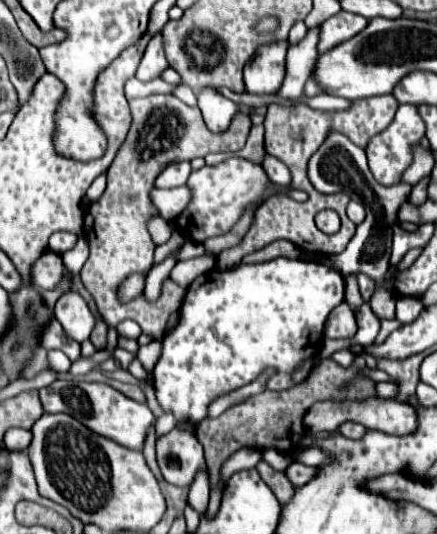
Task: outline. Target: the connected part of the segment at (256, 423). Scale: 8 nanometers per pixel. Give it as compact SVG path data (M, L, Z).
M358 355L356 365L352 365L350 369L340 367L336 361L332 359L322 359L306 377L306 381L282 391L282 393L272 393L270 389L248 397L244 403L238 403L234 407L230 407L228 411L224 411L220 417L216 419L206 419L202 421L202 425L198 425L196 429L196 437L204 447L204 457L206 457L206 465L210 469L210 485L216 487L218 479L220 479L220 465L238 449L242 447L256 447L256 449L266 449L266 447L274 447L282 453L290 453L292 449L296 449L296 445L302 441L304 435L304 415L306 411L312 407L314 401L320 399L366 399L376 395L374 391L374 381L366 379L364 383L354 383L350 385L346 391L340 391L340 385L348 379L354 377L354 373L364 367L364 357Z

